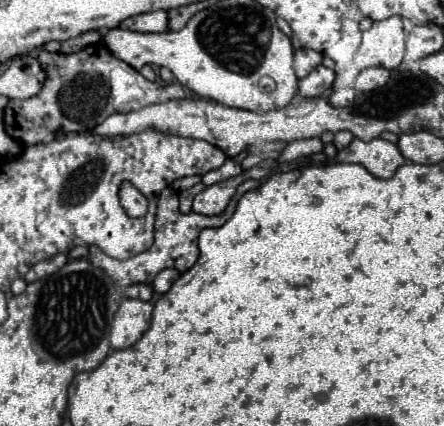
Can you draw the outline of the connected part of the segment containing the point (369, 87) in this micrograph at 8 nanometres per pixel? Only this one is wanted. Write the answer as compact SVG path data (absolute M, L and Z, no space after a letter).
M366 68L356 78L354 88L358 92L372 92L372 90L384 86L388 82L388 78L390 78L390 72L386 68Z

